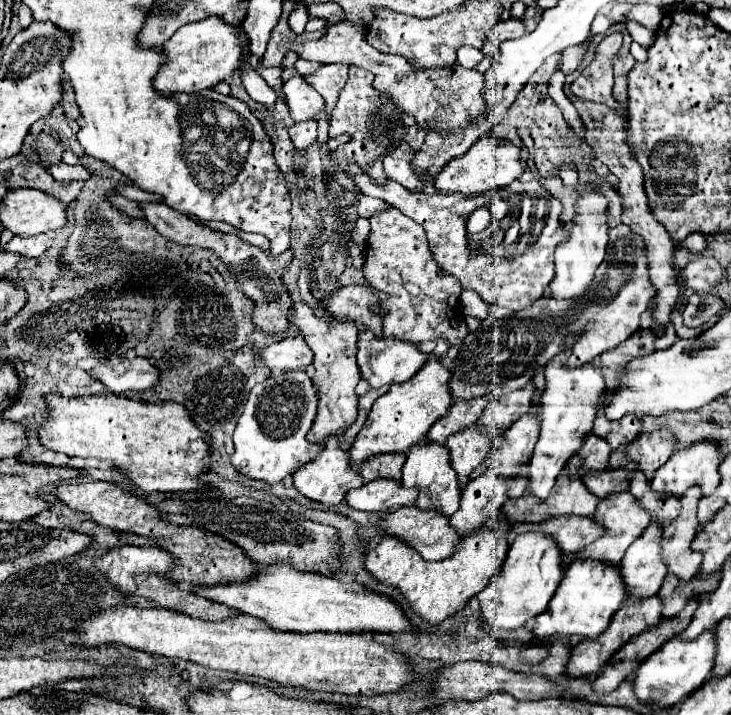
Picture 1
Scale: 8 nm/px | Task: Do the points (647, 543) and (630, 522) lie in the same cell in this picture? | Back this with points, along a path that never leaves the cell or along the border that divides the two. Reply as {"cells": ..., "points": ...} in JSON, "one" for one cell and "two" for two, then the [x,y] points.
{"cells":"two","points":[[620,566],[623,557],[627,552],[627,549],[643,534],[643,531],[645,531],[645,529],[653,521]]}

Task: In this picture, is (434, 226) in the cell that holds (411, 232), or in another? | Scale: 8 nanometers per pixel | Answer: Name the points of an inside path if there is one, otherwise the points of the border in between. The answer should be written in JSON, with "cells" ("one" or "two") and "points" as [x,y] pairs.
{"cells":"two","points":[[383,203],[387,202],[397,207],[401,213],[404,213],[425,230],[432,258],[435,259],[439,267],[446,274],[456,277]]}

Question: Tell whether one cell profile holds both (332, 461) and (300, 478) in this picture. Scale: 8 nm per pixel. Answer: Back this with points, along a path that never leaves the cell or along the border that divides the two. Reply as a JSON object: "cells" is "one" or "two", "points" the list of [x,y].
{"cells":"one","points":[[318,473]]}

